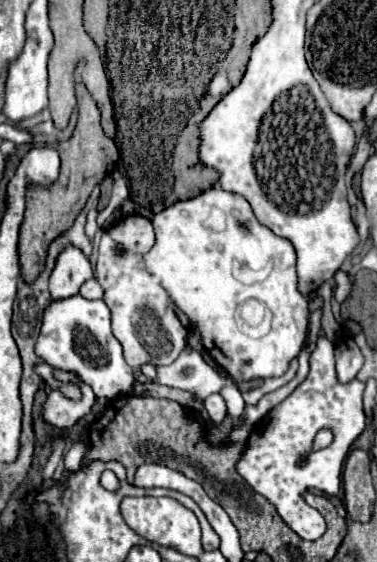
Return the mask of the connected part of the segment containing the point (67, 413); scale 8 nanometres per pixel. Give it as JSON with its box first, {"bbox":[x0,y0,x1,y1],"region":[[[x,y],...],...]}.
{"bbox":[42,388,96,430],"region":[[[52,388],[44,402],[42,418],[46,424],[58,430],[68,430],[68,424],[76,424],[84,416],[84,412],[90,412],[94,400],[96,400],[94,392],[86,388],[82,392],[82,398],[78,400],[70,400],[58,388]]]}

